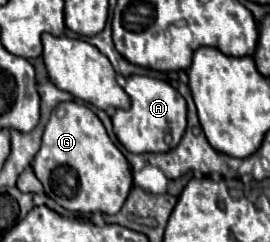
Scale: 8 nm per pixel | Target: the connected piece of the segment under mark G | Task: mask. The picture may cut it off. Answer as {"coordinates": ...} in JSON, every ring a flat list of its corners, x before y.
{"coordinates":[[62,102,52,110,32,170,50,198,74,212,116,214,132,188,132,170,124,154,110,140,98,116,80,102]]}

